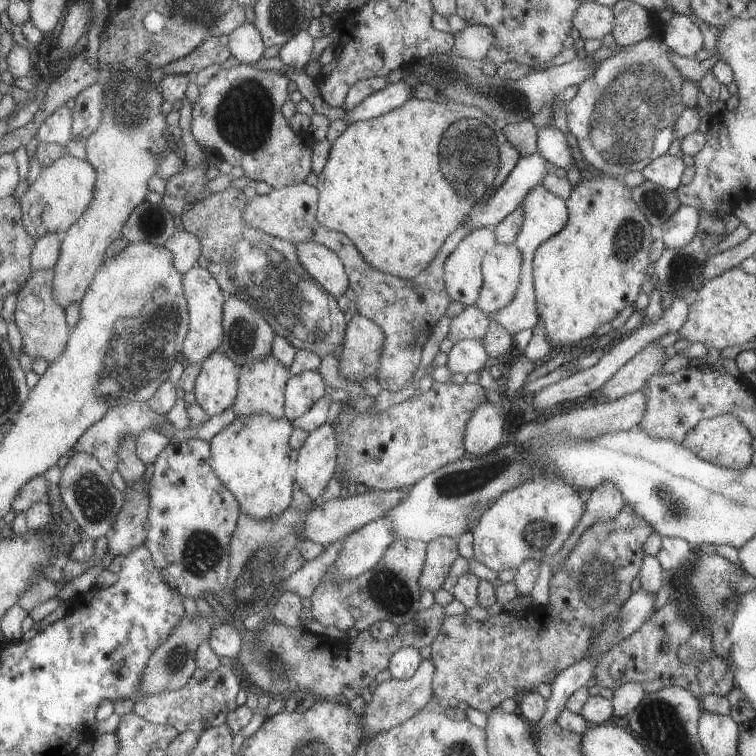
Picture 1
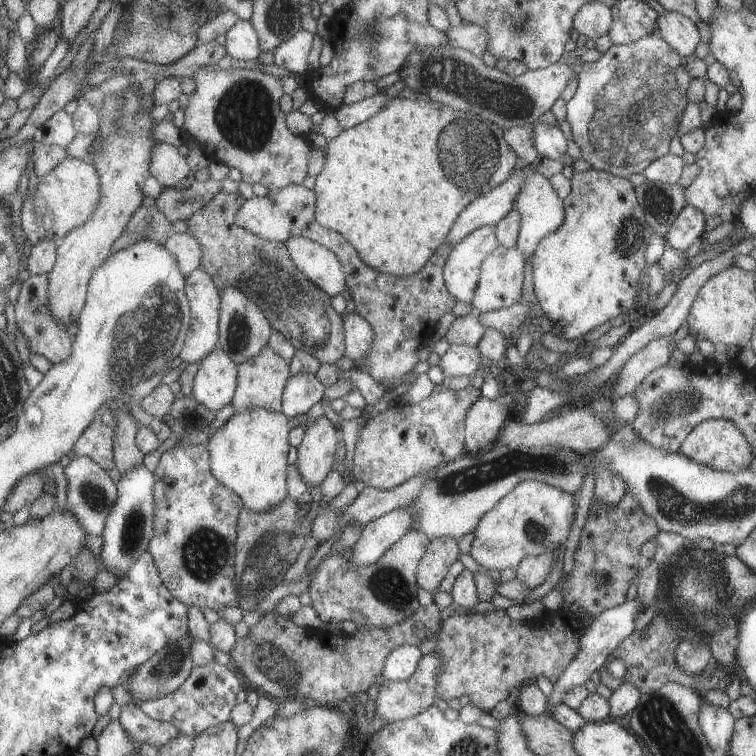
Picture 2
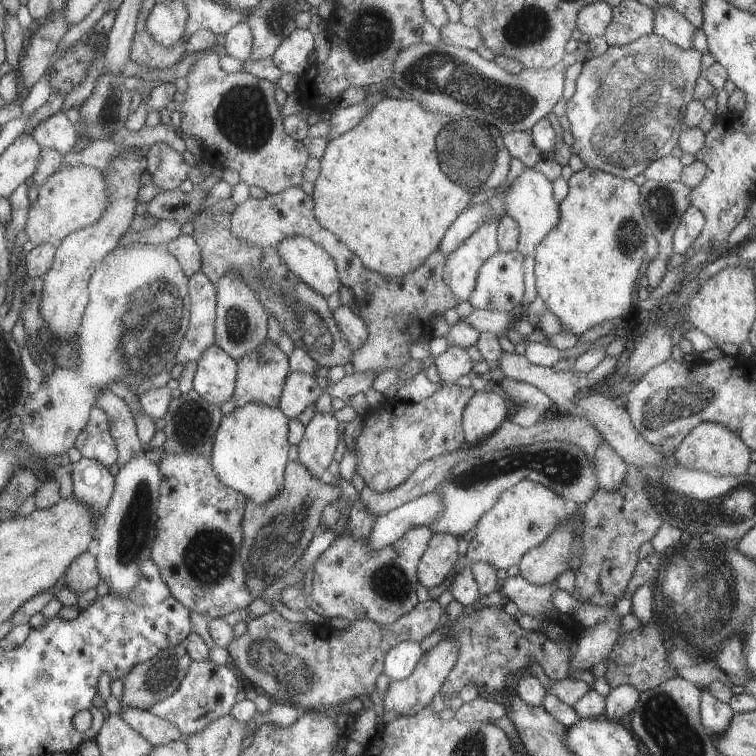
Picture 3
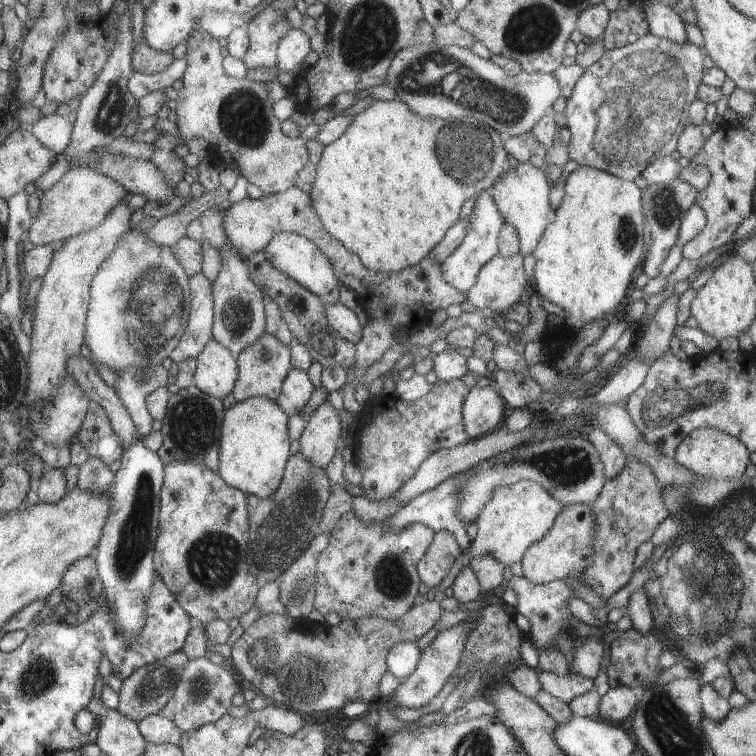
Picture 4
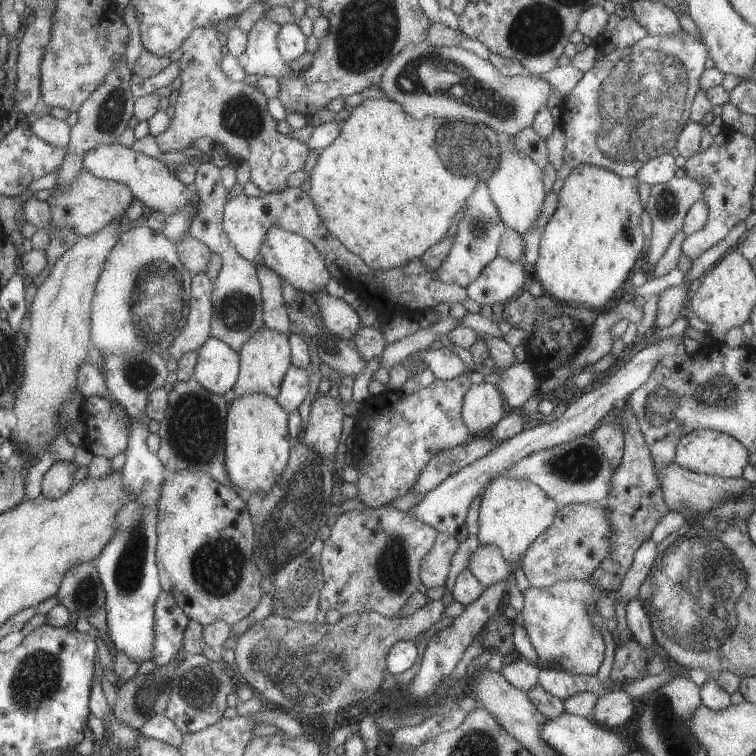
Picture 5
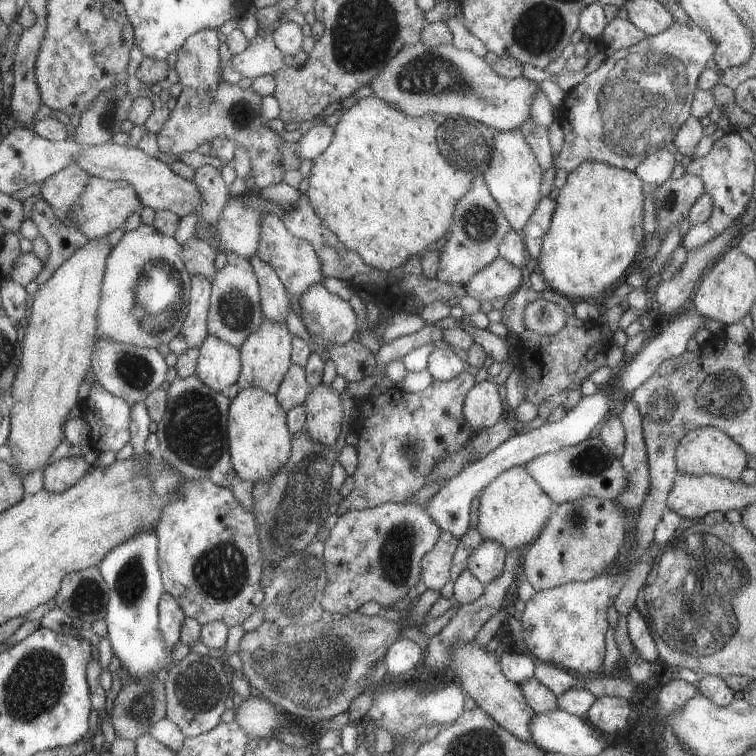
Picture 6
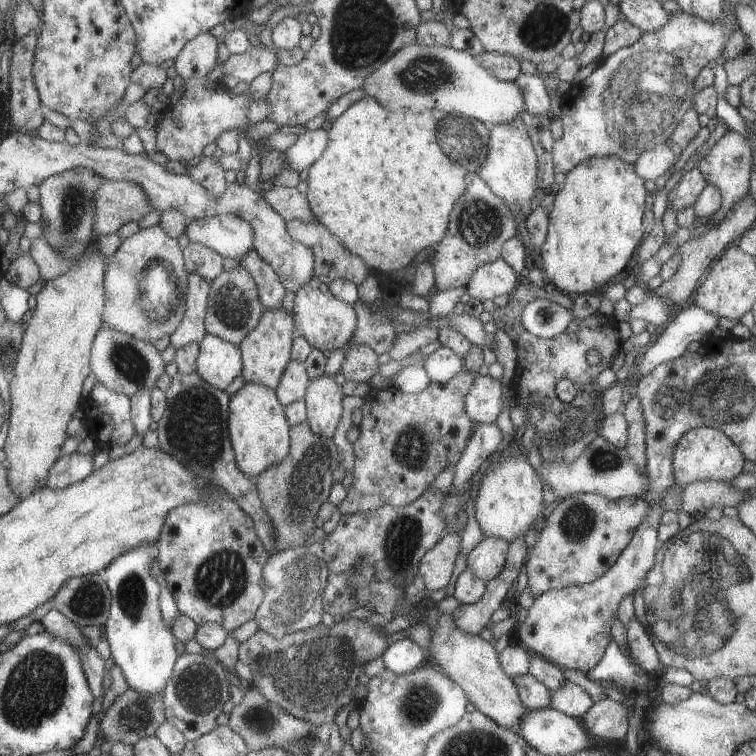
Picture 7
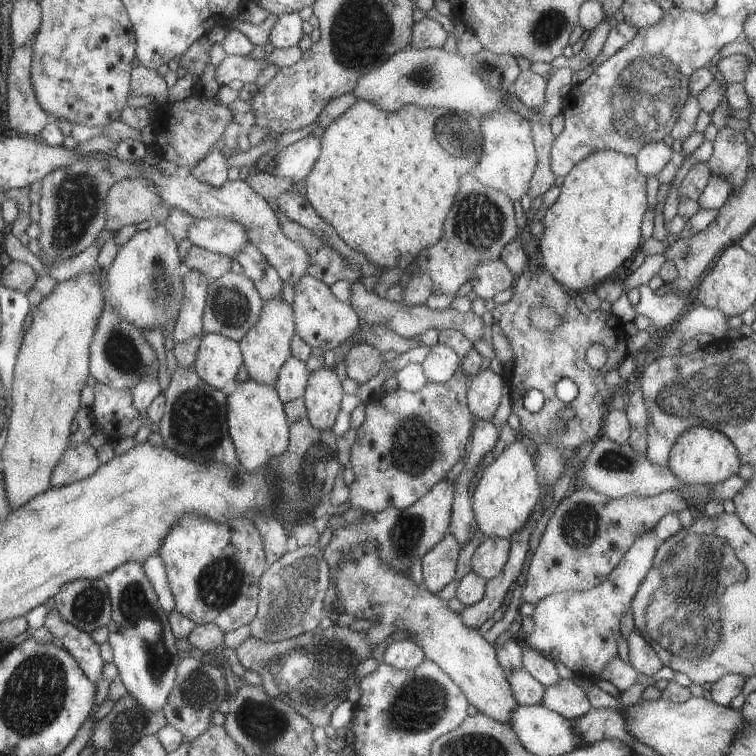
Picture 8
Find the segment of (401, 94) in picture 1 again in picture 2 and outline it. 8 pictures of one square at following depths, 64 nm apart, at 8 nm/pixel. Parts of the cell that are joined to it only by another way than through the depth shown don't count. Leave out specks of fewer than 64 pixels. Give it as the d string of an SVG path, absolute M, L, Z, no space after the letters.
M379 90L373 96L366 97L353 105L341 104L337 110L334 110L333 116L337 119L343 130L368 120L372 115L382 110L389 102L389 98Z

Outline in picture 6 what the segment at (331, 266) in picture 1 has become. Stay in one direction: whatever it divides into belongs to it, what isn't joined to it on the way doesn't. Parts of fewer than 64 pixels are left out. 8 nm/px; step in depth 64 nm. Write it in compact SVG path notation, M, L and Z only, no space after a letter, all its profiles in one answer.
M264 215L260 220L260 243L256 256L275 270L276 276L283 284L286 292L293 296L301 296L313 284L320 283L323 276L319 257L313 246L305 240L296 238L284 228L279 217Z

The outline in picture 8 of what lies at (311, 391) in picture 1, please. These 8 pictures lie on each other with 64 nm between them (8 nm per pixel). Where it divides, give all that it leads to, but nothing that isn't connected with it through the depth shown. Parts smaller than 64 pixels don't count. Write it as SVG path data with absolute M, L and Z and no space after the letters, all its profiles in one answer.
M293 356L285 360L277 376L276 384L273 386L283 404L294 399L302 399L308 385L308 376L305 361L298 360Z

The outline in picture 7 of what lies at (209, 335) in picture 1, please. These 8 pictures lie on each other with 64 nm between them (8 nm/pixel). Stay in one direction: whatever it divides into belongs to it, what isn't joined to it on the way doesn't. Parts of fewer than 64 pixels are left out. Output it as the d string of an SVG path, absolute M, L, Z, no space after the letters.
M188 274L187 296L184 317L176 331L167 336L166 343L173 349L179 349L190 343L199 343L204 339L204 317L207 315L210 282L199 274Z

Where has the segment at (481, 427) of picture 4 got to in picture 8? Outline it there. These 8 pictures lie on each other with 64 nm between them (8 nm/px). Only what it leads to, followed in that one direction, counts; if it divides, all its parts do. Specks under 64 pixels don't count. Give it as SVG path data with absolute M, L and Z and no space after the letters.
M489 368L480 371L471 378L472 385L468 391L468 408L477 420L489 422L493 420L497 406L499 406L501 388L503 388L502 379L495 376Z

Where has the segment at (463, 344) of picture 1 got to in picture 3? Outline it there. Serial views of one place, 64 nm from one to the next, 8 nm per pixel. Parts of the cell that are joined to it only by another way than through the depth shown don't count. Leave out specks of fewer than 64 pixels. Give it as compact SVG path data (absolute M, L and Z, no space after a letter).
M448 346L448 348L434 359L434 366L440 380L453 383L464 375L471 375L474 362L469 358L465 348Z

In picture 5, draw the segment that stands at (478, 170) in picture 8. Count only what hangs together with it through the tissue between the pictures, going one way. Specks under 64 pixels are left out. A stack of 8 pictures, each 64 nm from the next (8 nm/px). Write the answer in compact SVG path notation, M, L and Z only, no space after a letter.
M503 138L501 144L501 159L493 175L487 179L489 197L499 210L500 220L508 229L523 235L527 228L535 227L535 222L541 214L545 188L543 188L543 174L541 167L535 166L527 156L517 153L510 144L510 138Z

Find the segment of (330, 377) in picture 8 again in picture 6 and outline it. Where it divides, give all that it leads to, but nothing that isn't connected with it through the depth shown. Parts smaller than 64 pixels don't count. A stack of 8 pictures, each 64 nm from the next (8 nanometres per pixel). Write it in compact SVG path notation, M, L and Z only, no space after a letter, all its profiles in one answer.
M320 383L308 393L303 404L306 405L304 429L308 438L322 446L333 448L343 422L339 396Z

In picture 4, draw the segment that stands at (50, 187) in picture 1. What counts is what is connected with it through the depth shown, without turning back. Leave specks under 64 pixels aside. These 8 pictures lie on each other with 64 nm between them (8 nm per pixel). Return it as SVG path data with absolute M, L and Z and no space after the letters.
M91 165L67 170L49 190L43 191L40 212L29 228L29 239L35 247L55 245L71 236L99 227L113 211L115 204L126 200L125 188Z

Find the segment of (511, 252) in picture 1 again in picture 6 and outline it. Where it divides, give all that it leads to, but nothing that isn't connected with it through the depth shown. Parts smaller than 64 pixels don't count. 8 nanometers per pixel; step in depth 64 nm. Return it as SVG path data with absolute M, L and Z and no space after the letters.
M498 257L488 267L477 272L468 281L468 284L464 285L464 288L469 297L481 304L493 300L493 298L511 296L520 285L520 268Z

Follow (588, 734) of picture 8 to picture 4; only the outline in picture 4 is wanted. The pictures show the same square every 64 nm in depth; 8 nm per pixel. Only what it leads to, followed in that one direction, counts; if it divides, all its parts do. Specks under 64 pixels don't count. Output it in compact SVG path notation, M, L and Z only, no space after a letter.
M630 687L610 688L600 697L598 718L609 723L621 722L635 709L637 701L635 690Z

